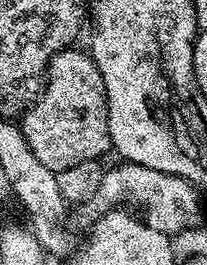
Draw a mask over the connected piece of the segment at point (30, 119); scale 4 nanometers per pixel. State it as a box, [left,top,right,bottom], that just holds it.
[19,46,111,173]

